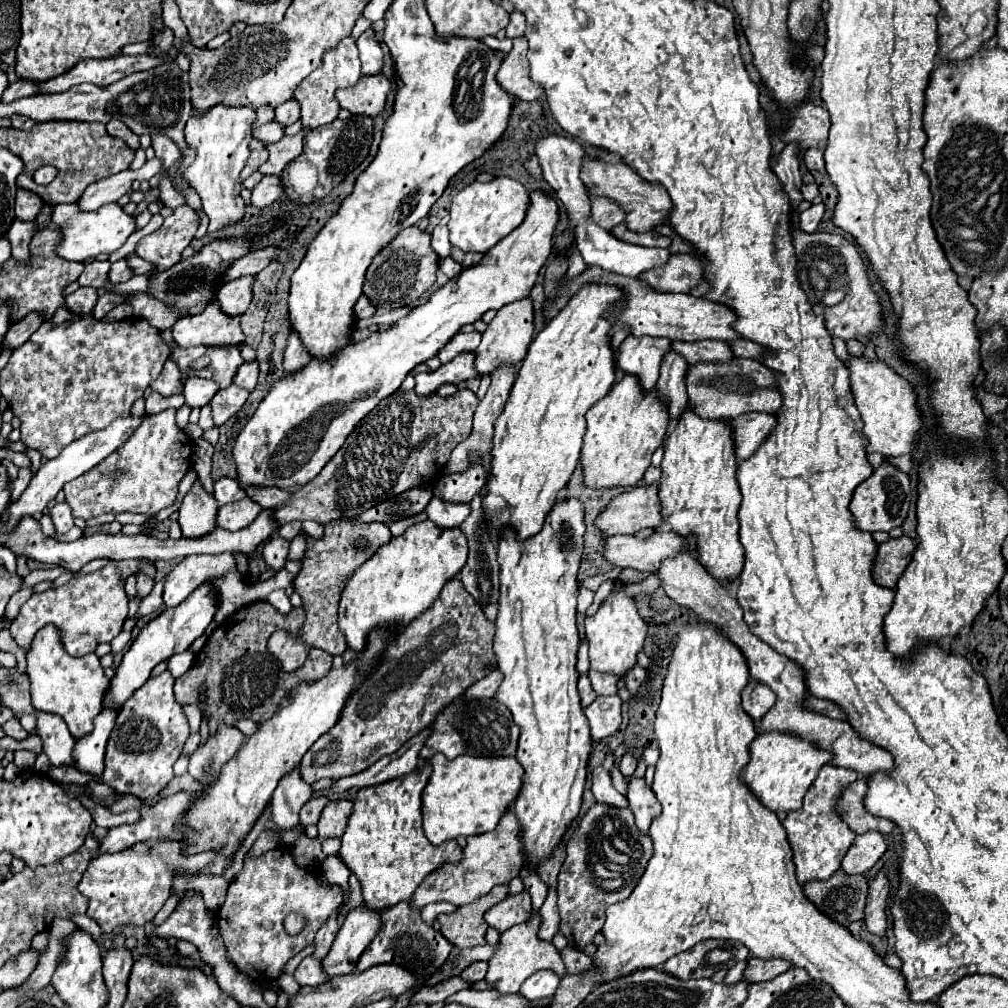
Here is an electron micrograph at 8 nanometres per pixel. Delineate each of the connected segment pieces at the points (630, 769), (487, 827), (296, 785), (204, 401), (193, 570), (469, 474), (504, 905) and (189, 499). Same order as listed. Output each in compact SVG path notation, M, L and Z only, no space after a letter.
M624 753L622 761L620 761L620 771L622 771L622 775L624 775L624 777L632 777L636 765L638 765L638 761L636 761L630 753Z
M438 753L430 759L430 763L432 775L422 791L422 815L424 833L434 845L456 839L458 835L470 837L492 831L506 809L516 801L524 779L524 769L514 757L460 755L448 761Z
M300 767L282 779L272 795L272 819L280 829L292 829L298 825L298 811L310 799L312 789L300 777Z
M188 377L184 383L184 397L186 397L186 405L188 407L204 407L208 405L208 401L216 395L218 391L218 383L208 381L208 379L200 379L200 377Z
M232 553L184 557L166 577L164 583L166 607L176 607L178 603L182 603L200 585L200 581L226 577L234 569L236 561Z
M476 463L464 473L444 475L434 485L434 497L440 497L446 503L468 503L484 487L484 469Z
M524 891L520 895L506 897L504 901L496 903L492 909L486 911L484 919L490 927L502 933L512 925L524 923L530 915L532 915L532 901L530 901L530 895Z
M196 479L178 509L178 523L182 535L200 537L210 533L216 525L216 511L218 503L212 499L212 493L202 487L200 479Z

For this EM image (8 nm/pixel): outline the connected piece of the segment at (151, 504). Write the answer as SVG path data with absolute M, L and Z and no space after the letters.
M166 409L158 415L148 415L138 431L106 457L94 471L86 471L78 479L66 483L66 503L72 507L74 517L90 519L102 513L120 513L134 509L130 513L156 515L162 509L168 509L176 503L178 485L190 469L190 457L194 443L192 439L176 425L176 409Z

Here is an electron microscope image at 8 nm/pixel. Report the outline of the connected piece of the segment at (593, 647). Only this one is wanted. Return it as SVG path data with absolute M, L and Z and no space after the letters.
M610 595L598 609L594 617L586 617L586 635L590 639L590 669L612 673L618 679L626 677L626 671L634 667L638 661L638 653L644 647L648 627L646 621L640 619L640 613L634 605L634 599L628 595Z

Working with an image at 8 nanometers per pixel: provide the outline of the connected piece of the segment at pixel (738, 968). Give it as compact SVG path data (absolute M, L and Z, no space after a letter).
M740 961L740 963L736 963L730 971L728 971L728 975L726 975L726 979L724 979L724 983L728 983L728 985L734 985L734 983L738 983L740 979L742 979L742 971L744 971L744 967L746 967L746 961Z

